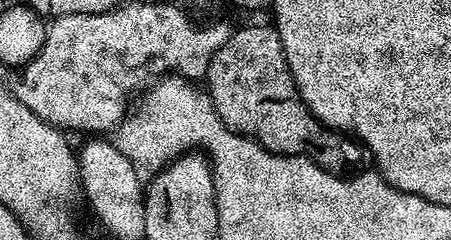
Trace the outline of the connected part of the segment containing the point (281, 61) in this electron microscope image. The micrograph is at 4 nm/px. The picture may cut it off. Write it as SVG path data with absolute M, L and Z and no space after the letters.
M271 23L237 27L214 54L206 77L206 95L218 118L231 132L251 136L279 156L305 155L333 174L352 174L369 163L370 153L349 133L328 128L304 105L282 50L278 30Z

